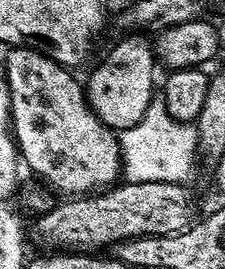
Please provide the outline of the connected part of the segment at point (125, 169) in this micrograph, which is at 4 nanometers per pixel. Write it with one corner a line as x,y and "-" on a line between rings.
160,97
153,98
138,125
119,132
118,140
122,175
129,183
184,183
198,160
197,132
189,124
172,119

